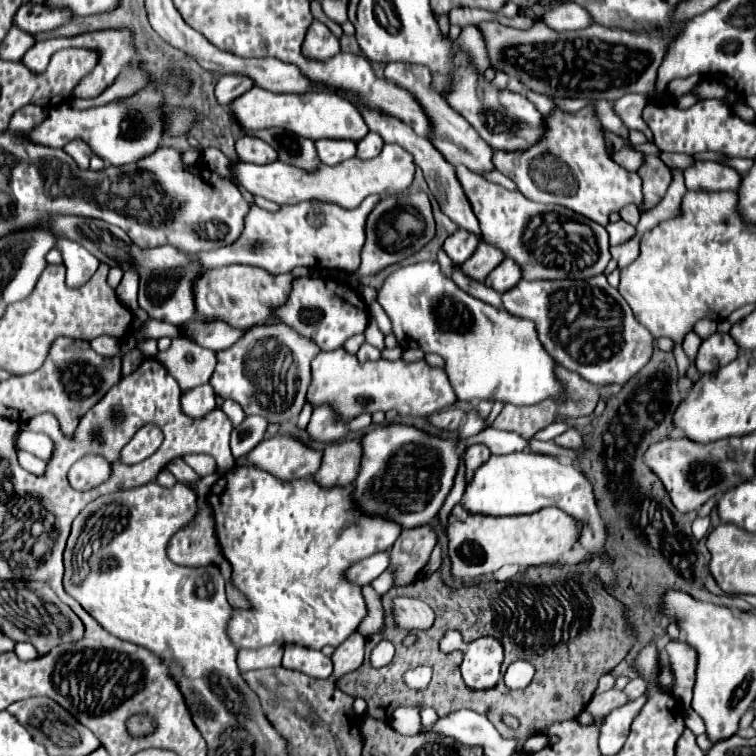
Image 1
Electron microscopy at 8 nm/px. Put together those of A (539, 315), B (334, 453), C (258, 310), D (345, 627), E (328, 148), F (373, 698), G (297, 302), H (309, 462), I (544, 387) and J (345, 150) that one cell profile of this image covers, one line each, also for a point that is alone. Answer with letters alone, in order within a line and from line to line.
A
B
C
D
E J
F
G
H
I

